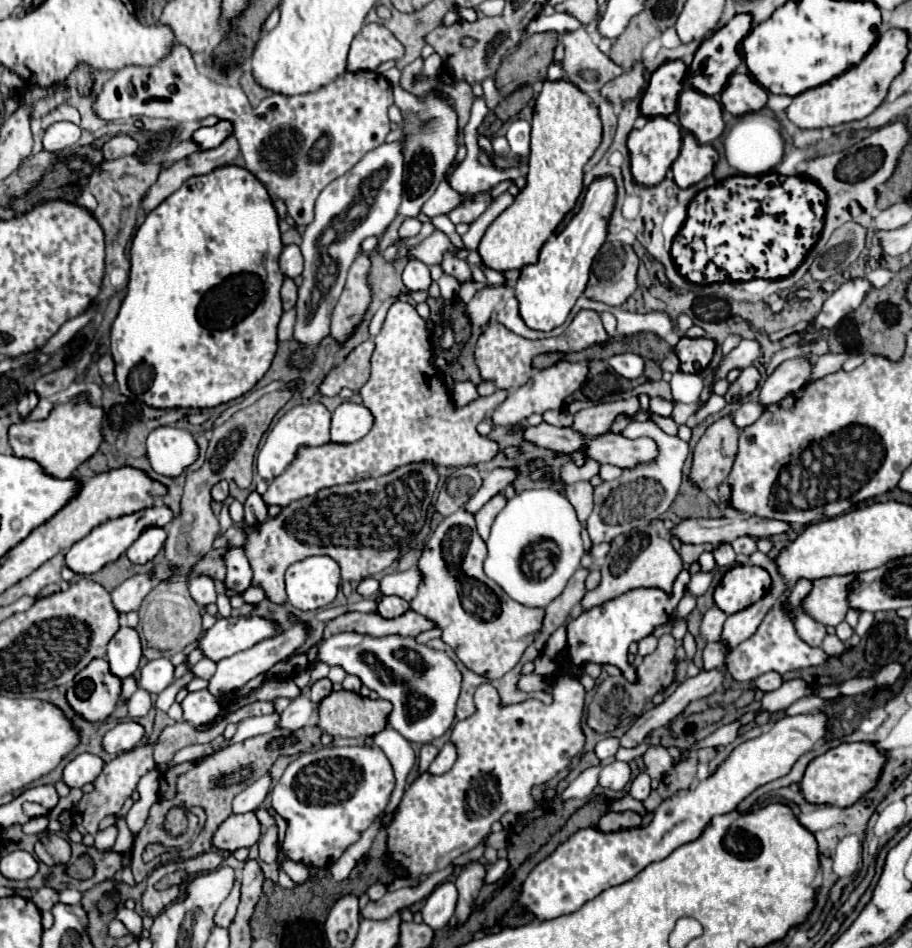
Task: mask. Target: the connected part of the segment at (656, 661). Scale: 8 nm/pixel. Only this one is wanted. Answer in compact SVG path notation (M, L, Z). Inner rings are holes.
M663 634L659 638L659 646L653 654L645 656L641 666L637 668L639 674L639 682L637 684L629 684L623 676L609 676L607 680L603 680L597 690L595 696L589 704L589 716L587 716L587 726L599 734L611 734L619 724L629 728L635 718L639 714L643 714L643 708L647 704L647 700L651 700L657 692L665 690L665 686L669 686L675 680L675 668L677 668L677 660L675 660L675 638L671 634Z

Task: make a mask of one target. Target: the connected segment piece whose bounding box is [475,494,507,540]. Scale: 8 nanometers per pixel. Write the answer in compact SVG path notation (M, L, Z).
M497 494L495 498L491 498L477 514L475 514L475 524L477 524L477 532L483 540L489 538L489 528L495 520L495 516L501 512L501 508L507 504L505 496L503 494Z

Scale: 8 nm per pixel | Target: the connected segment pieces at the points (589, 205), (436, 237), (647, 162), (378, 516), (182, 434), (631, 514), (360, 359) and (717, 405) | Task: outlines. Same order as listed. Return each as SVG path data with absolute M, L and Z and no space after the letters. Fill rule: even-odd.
M611 178L595 180L583 200L581 210L571 218L571 222L547 240L539 252L539 260L531 266L521 268L521 276L515 284L515 298L519 300L519 316L531 330L551 332L561 326L577 298L583 294L589 270L595 254L607 236L607 220L615 202L615 184Z
M435 230L427 238L423 238L419 244L415 244L413 248L409 248L407 258L415 258L415 260L421 260L427 266L433 266L433 264L439 264L439 260L443 258L443 252L447 252L447 248L451 248L453 252L457 252L459 258L467 256L465 252L457 250L441 230Z
M663 116L649 118L643 130L633 130L627 140L629 148L629 162L631 162L631 176L633 182L637 184L647 184L647 186L657 186L665 174L669 172L673 160L677 158L681 150L681 132L679 126Z
M409 464L381 478L319 490L315 496L307 496L307 500L297 500L295 504L281 508L281 514L277 518L269 518L267 524L255 530L247 528L249 540L243 548L253 568L253 586L261 586L269 600L283 604L287 600L285 570L295 560L303 560L313 554L327 554L341 566L341 584L361 582L369 576L383 572L401 556L403 550L409 548L409 544L423 528L435 488L437 488L437 470L431 468L431 464Z
M163 426L147 438L147 458L159 476L177 478L197 462L199 446L189 430Z
M653 420L631 422L621 434L625 438L649 436L657 444L657 458L653 462L639 464L635 468L625 468L619 478L615 478L611 482L601 482L599 486L595 486L595 490L593 490L595 506L593 506L591 516L585 522L593 544L611 542L615 536L659 518L677 496L677 490L681 484L681 468L689 454L687 442L683 442L679 436L665 434Z
M367 340L357 346L341 366L333 368L327 374L327 378L319 386L319 392L325 396L335 396L341 392L341 388L351 388L355 392L361 390L361 386L369 380L369 358L373 346L373 340Z
M713 394L711 396L711 400L707 400L707 404L703 404L699 410L697 410L697 414L693 414L689 420L687 420L687 426L689 428L693 428L695 424L699 424L703 418L707 418L709 414L715 414L715 412L719 412L719 410L723 410L723 406L725 406L727 402L725 402L725 398L723 396L717 396L717 394Z

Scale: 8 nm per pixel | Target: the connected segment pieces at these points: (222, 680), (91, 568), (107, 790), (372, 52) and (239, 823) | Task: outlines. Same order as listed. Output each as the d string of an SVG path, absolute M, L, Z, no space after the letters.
M291 626L291 628L283 630L279 636L273 636L271 640L261 640L259 644L251 646L249 650L243 650L243 652L237 652L237 654L233 654L233 656L229 656L229 658L219 660L219 662L217 662L217 672L215 672L215 676L209 680L207 690L209 690L213 696L217 696L217 698L225 698L229 692L241 688L243 684L247 684L247 682L249 682L251 678L255 678L257 674L271 670L279 660L283 660L283 658L287 658L291 652L295 652L305 640L307 640L307 636L303 636L303 628Z
M151 506L127 516L119 516L115 520L107 520L107 524L99 524L99 528L95 528L95 532L91 532L91 536L87 536L87 540L79 540L79 544L75 544L75 548L71 548L67 552L67 566L77 572L77 574L93 574L97 570L101 570L105 564L115 562L137 538L141 532L145 532L147 528L155 526L155 528L165 528L169 522L173 520L173 510L169 506Z
M151 744L137 746L131 752L123 752L115 760L107 762L103 766L103 772L93 782L95 784L95 790L91 794L85 794L81 798L81 802L71 808L71 822L73 822L75 830L79 830L81 834L95 834L99 822L105 816L117 814L123 808L123 802L135 792L139 778L143 774L147 774L149 770L153 770L153 768L155 768L155 760L153 760L153 746Z
M365 24L349 48L347 72L373 72L379 64L401 60L401 56L401 42L383 24Z
M255 812L229 816L213 834L213 846L221 852L235 852L239 848L251 848L261 836L261 824Z

